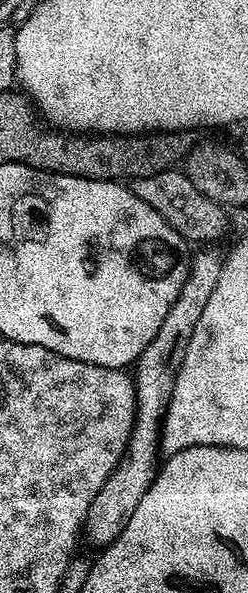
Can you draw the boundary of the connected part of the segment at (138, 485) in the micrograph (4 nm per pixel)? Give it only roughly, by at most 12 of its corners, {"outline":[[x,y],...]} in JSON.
{"outline":[[199,249],[133,364],[135,424],[93,497],[95,549],[125,529],[161,466],[161,421],[224,256]]}

